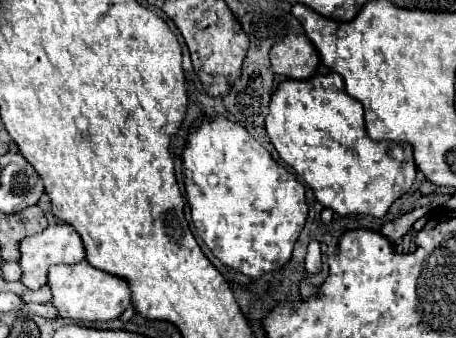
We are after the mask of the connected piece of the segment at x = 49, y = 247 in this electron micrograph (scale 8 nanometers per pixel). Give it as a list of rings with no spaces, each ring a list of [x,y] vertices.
[[[67,223],[49,225],[45,231],[21,241],[21,261],[19,261],[19,265],[23,269],[21,283],[33,291],[41,289],[47,283],[47,271],[51,265],[57,265],[57,263],[71,265],[71,263],[79,263],[83,259],[85,259],[85,247],[83,247],[79,233]]]

